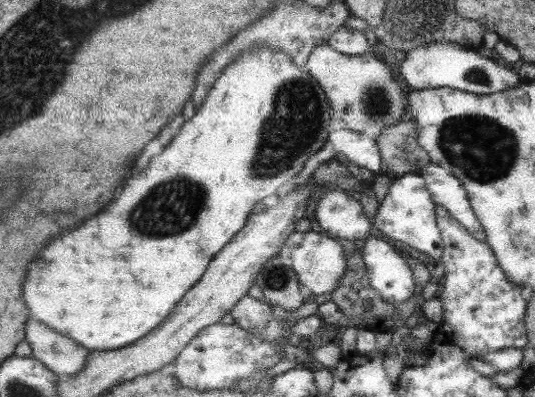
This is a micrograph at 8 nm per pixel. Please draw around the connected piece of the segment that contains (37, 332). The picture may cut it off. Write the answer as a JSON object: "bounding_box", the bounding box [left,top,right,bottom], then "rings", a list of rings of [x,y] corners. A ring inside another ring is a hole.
{"bounding_box":[26,318,90,377],"rings":[[[33,318],[28,321],[26,335],[32,355],[57,375],[67,377],[84,369],[90,351],[70,337]]]}

